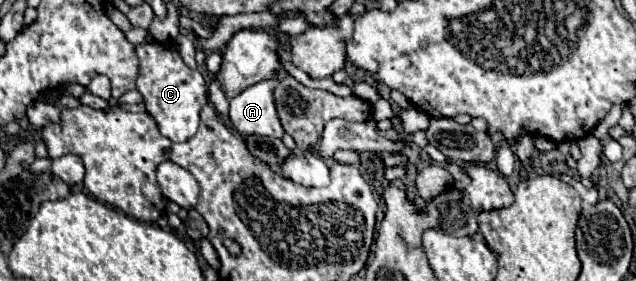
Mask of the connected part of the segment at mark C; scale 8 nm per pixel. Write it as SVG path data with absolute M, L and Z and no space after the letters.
M143 42L135 46L135 54L139 58L137 90L143 96L147 112L157 122L159 132L173 142L189 140L197 132L199 112L207 104L207 84L201 72L187 68L175 46L167 42Z

